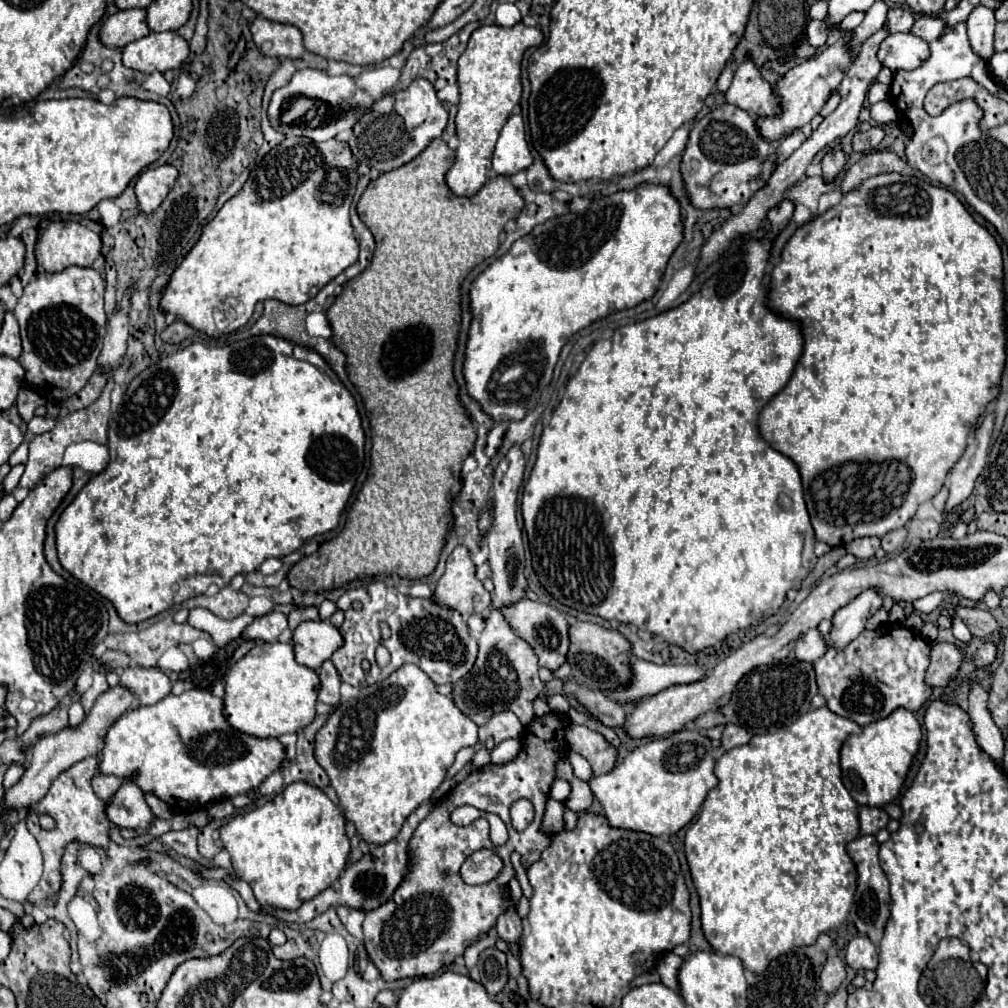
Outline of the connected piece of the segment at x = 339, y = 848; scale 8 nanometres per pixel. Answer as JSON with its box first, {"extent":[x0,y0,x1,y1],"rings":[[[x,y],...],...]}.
{"extent":[220,782,350,910],"rings":[[[292,782],[266,804],[232,816],[232,820],[220,828],[220,840],[232,858],[234,874],[252,886],[254,896],[262,906],[298,910],[306,900],[332,886],[344,870],[350,854],[350,842],[344,826],[346,818],[340,806],[336,806],[320,788],[306,782]]]}

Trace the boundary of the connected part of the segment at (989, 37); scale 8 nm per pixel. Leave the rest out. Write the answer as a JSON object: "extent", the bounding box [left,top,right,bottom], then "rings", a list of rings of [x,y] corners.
{"extent":[968,6,996,60],"rings":[[[976,6],[972,14],[968,16],[968,36],[974,54],[978,54],[984,60],[990,60],[994,54],[994,26],[996,18],[994,12],[986,6]]]}

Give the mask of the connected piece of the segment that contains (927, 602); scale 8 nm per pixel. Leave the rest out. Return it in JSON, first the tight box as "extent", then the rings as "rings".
{"extent":[912,590,954,614],"rings":[[[944,590],[944,592],[932,592],[932,594],[928,594],[928,596],[918,598],[916,602],[912,602],[912,606],[914,606],[914,610],[928,614],[928,612],[932,612],[940,602],[948,600],[950,596],[954,596],[954,592],[948,592],[948,590]]]}

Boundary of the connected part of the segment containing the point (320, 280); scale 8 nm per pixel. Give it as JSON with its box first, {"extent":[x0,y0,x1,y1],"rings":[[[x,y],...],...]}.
{"extent":[160,138,358,336],"rings":[[[286,138],[282,140],[276,148],[272,148],[260,164],[256,164],[246,180],[246,184],[242,186],[242,190],[232,196],[220,210],[218,214],[202,228],[202,234],[198,238],[198,242],[194,244],[194,248],[184,256],[184,260],[176,266],[176,270],[172,272],[166,288],[162,290],[162,298],[160,298],[160,310],[164,310],[166,314],[174,314],[180,316],[182,322],[186,322],[190,328],[196,328],[200,332],[206,332],[208,336],[222,336],[222,334],[230,334],[236,328],[244,326],[250,318],[252,312],[256,308],[258,302],[274,298],[286,304],[304,304],[310,298],[314,298],[330,280],[334,280],[340,272],[344,272],[348,266],[352,266],[358,260],[358,242],[350,224],[350,216],[348,216],[348,208],[352,204],[352,196],[356,190],[356,182],[358,182],[358,172],[356,172],[356,158],[352,158],[352,152],[348,148],[346,142],[338,142],[338,140],[326,140],[326,142],[312,142],[308,138]]]}

